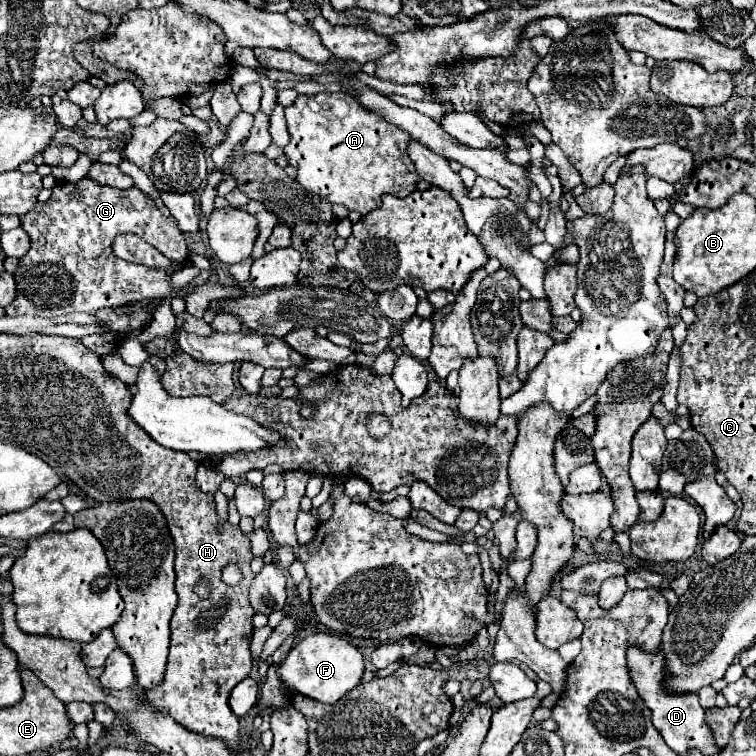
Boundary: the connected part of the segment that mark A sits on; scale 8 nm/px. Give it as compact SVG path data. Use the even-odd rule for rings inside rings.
M347 93L299 95L297 101L285 109L285 119L291 135L291 141L285 147L285 155L289 165L297 169L297 183L305 191L319 195L333 205L337 203L349 211L367 215L381 205L381 195L393 193L397 197L407 197L417 189L417 183L421 181L419 173L415 171L415 163L407 155L407 133L387 125L387 121L379 121L375 113L367 113L367 109L355 105L355 99Z

